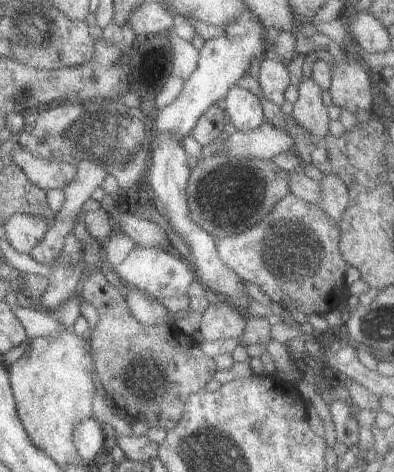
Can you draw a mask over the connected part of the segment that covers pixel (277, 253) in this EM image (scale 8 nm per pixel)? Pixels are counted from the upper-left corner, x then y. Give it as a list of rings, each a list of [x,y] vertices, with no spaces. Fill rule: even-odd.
[[[293,193],[287,194],[269,211],[269,214],[251,228],[227,236],[214,238],[217,254],[239,278],[248,284],[259,286],[270,300],[281,304],[285,309],[295,308],[301,313],[325,315],[346,302],[349,293],[345,286],[345,272],[349,267],[339,250],[340,230],[338,223],[331,220],[315,203],[309,204]]]

